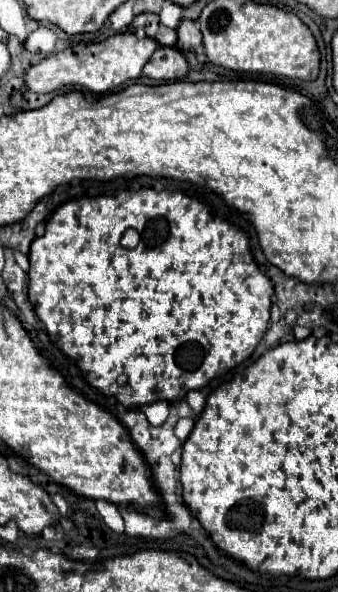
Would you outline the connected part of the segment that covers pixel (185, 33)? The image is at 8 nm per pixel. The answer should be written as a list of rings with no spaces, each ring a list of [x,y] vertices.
[[[183,19],[183,21],[179,23],[179,27],[177,27],[177,41],[179,41],[179,47],[181,47],[183,51],[195,51],[197,47],[203,45],[201,33],[199,33],[195,21]]]

